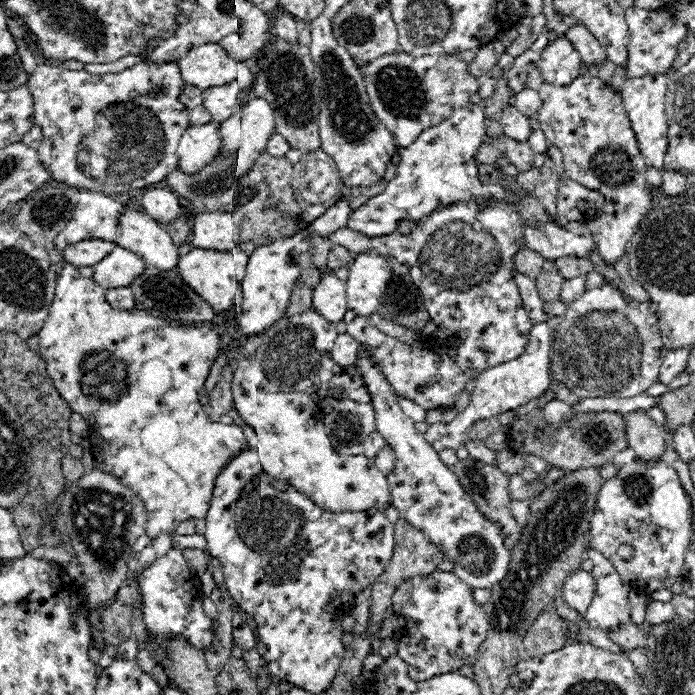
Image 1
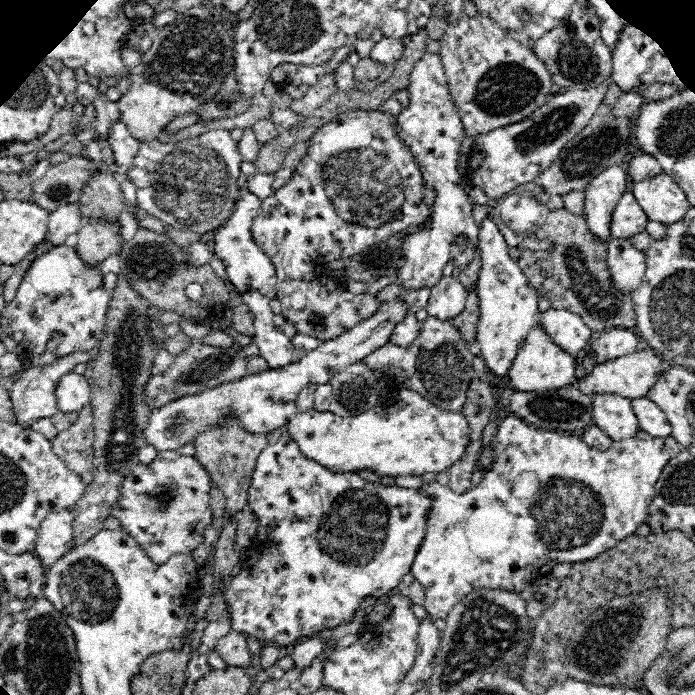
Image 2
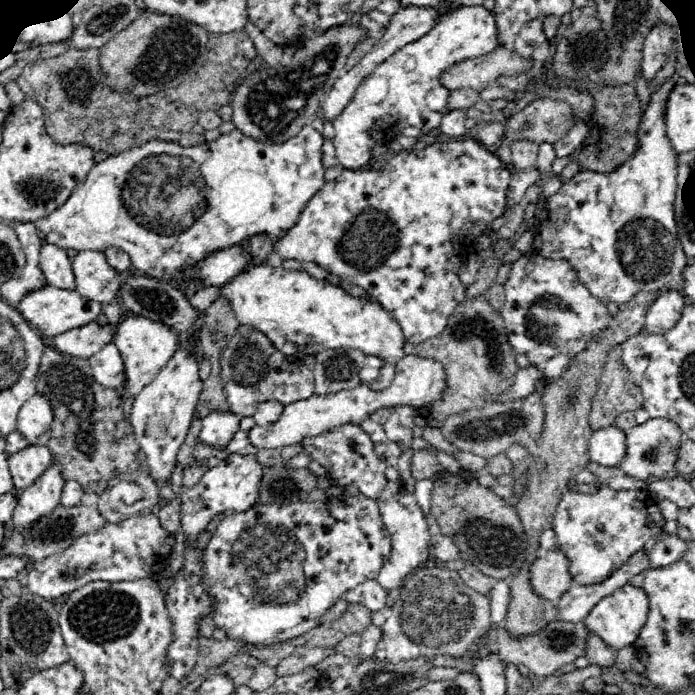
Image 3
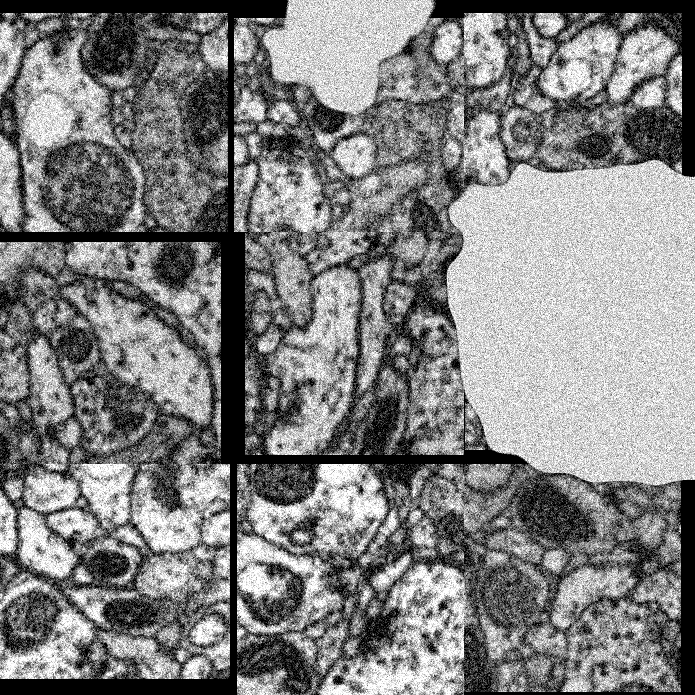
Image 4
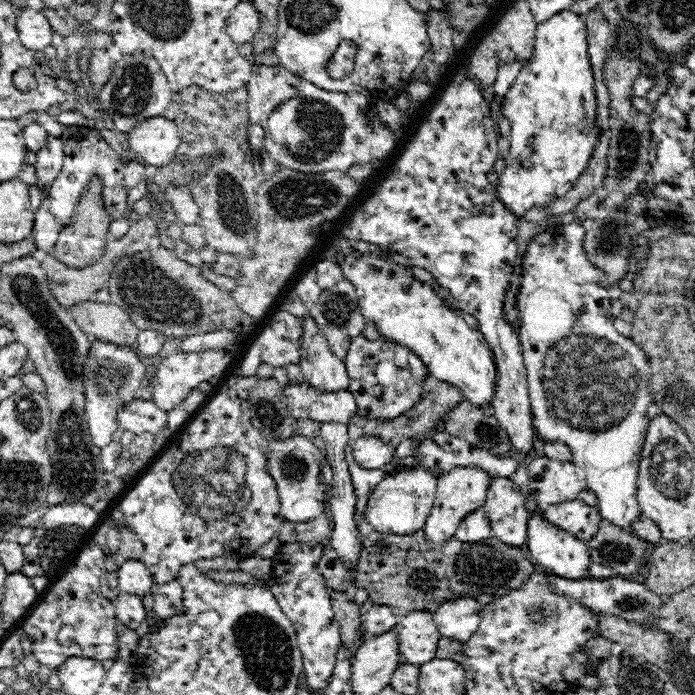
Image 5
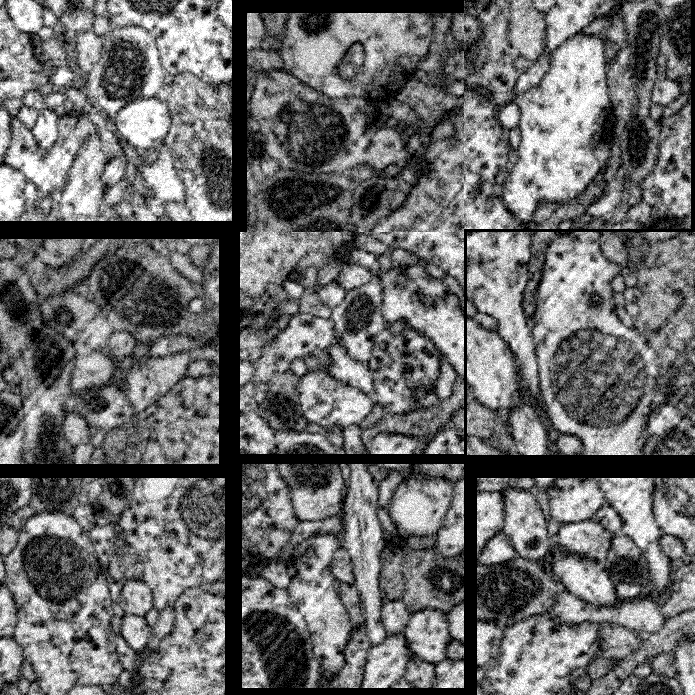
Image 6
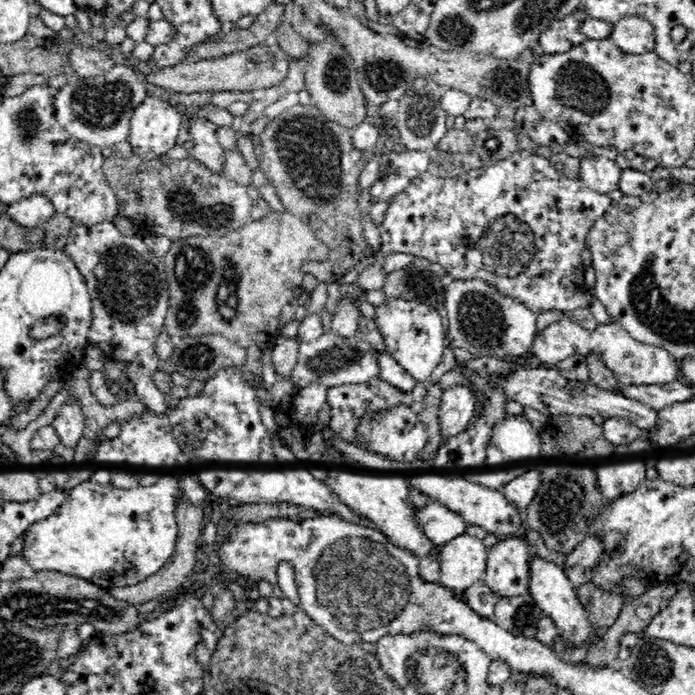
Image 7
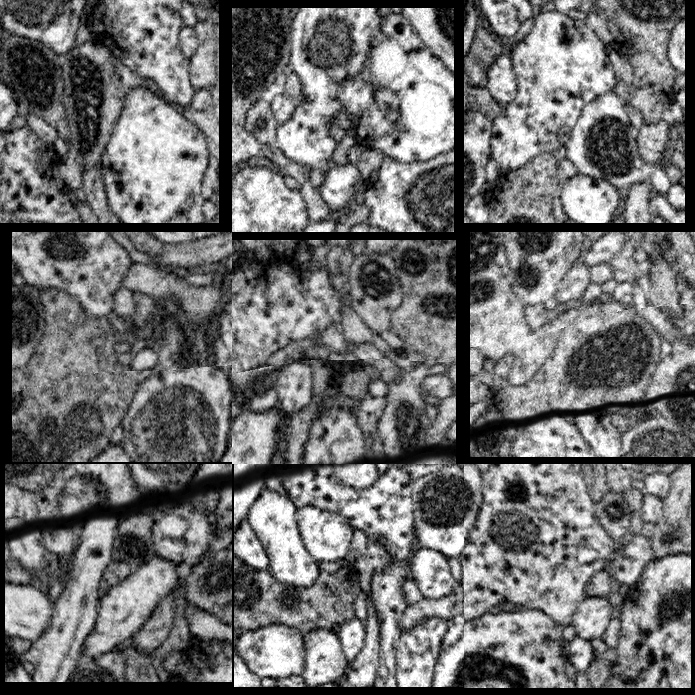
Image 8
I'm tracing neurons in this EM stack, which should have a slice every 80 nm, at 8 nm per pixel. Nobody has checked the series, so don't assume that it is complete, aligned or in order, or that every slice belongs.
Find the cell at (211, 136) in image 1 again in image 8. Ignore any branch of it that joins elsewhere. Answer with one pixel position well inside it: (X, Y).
(275, 651)

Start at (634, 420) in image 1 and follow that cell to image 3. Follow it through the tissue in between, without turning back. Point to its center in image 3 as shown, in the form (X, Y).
(549, 575)

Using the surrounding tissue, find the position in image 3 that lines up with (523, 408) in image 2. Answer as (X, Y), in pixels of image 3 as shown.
(177, 307)

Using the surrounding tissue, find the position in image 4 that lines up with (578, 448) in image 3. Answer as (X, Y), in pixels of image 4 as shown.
(370, 181)

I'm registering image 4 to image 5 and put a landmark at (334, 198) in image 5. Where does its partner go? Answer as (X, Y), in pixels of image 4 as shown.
(290, 658)

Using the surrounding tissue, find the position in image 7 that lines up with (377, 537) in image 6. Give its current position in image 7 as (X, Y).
(543, 403)

